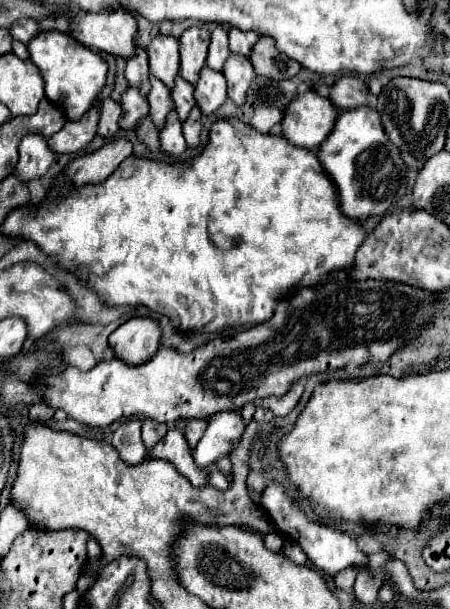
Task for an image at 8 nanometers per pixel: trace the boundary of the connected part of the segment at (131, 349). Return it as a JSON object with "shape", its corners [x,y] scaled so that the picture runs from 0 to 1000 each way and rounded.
{"shape":[[[289,522],[240,555],[258,588],[284,598],[311,598],[342,585],[356,568],[356,532],[338,522]]]}

